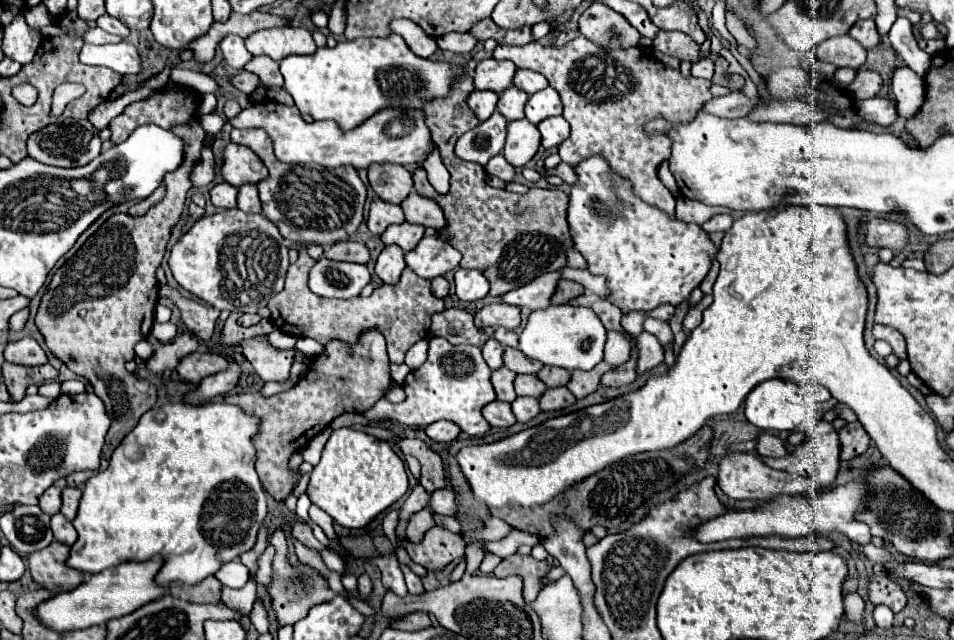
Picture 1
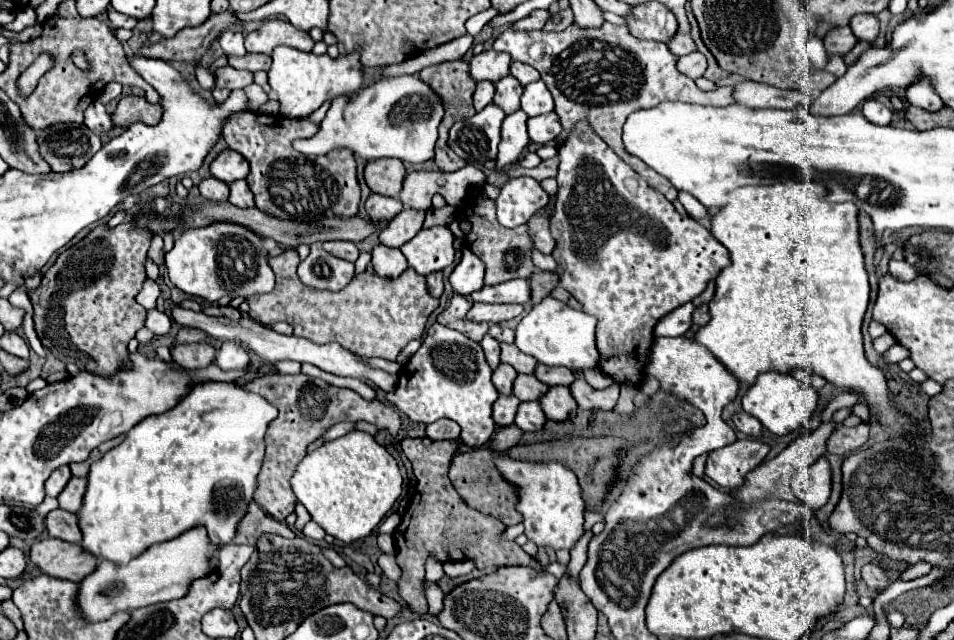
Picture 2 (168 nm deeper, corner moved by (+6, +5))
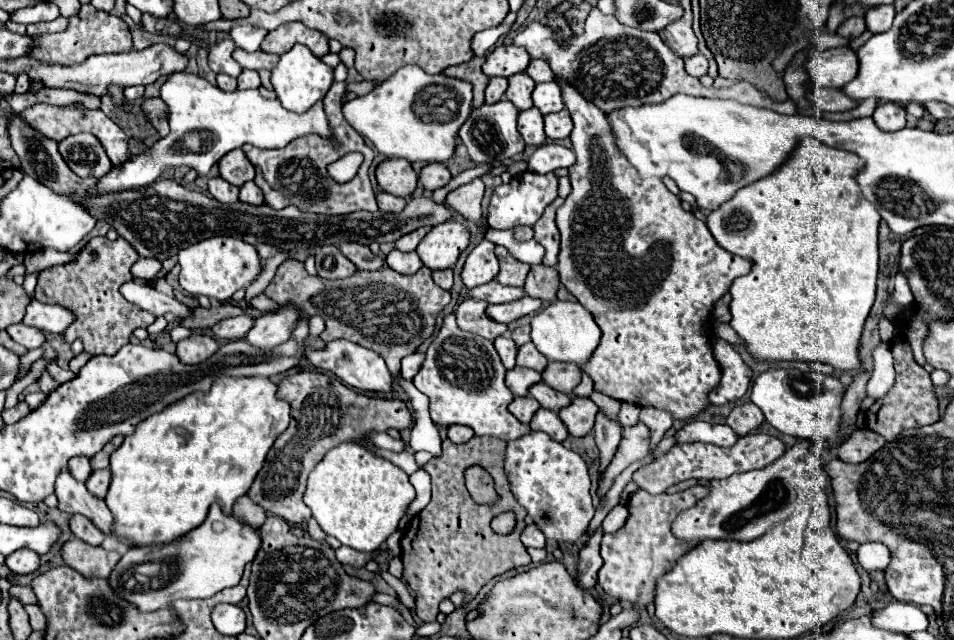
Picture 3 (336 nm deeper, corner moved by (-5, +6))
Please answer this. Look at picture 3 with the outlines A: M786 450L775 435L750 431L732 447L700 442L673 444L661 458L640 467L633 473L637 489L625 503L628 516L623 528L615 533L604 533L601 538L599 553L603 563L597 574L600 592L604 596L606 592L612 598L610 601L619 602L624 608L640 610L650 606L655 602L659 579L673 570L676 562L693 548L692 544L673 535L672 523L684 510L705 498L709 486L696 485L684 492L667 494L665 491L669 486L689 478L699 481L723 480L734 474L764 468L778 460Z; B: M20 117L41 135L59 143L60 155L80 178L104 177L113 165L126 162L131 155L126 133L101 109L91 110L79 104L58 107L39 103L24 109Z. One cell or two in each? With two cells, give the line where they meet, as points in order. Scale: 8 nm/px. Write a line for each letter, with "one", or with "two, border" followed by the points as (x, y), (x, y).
A: two, border (637, 487), (641, 487), (652, 494), (664, 493)
B: two, border (59, 143), (67, 135), (89, 131), (99, 141), (112, 165)

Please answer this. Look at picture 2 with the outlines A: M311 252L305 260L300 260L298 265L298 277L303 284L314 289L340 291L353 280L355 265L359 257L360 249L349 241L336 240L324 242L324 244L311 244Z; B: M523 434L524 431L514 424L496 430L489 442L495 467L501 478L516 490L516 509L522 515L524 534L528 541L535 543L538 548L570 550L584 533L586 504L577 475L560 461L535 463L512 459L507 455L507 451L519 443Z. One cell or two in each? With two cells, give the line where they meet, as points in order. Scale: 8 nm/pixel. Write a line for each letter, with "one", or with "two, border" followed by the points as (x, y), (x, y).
A: two, border (322, 244), (330, 254), (349, 260), (353, 264)
B: one

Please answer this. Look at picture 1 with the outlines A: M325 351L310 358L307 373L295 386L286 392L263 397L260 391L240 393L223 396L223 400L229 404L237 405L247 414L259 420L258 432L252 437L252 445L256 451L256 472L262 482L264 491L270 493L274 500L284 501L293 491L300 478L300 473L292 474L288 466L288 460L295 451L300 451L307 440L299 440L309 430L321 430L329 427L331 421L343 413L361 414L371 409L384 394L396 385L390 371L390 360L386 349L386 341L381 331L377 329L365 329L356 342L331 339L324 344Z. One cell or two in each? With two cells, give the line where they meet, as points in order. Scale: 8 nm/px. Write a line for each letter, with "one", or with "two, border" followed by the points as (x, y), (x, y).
A: one

